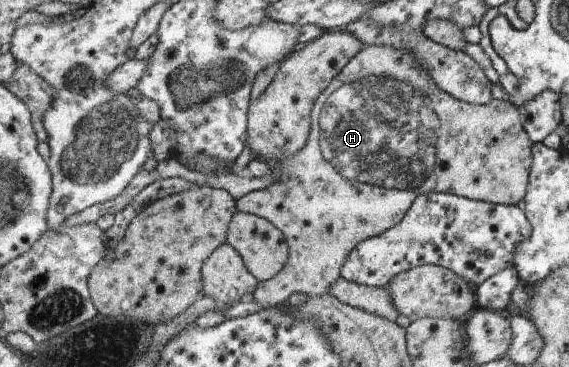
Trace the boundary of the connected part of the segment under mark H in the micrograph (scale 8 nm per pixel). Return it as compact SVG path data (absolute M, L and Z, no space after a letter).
M365 46L349 65L341 72L339 76L332 82L332 88L327 88L316 99L313 111L311 111L311 130L309 131L308 144L299 150L297 154L281 160L274 166L273 170L278 174L278 180L271 184L268 188L261 191L254 191L247 194L244 198L237 200L238 211L243 213L253 213L264 217L271 221L277 228L285 234L285 238L289 244L289 260L285 267L275 278L267 281L259 281L257 291L253 295L253 300L259 302L264 309L272 307L280 307L286 304L287 298L291 294L297 292L307 295L308 298L315 298L315 296L325 296L325 294L332 294L339 298L345 304L351 304L355 308L383 316L391 322L397 320L399 316L398 311L393 305L393 298L391 292L386 287L376 288L369 287L355 282L349 282L342 276L342 269L345 262L349 260L351 252L365 240L374 238L388 231L401 220L405 219L409 210L416 204L419 196L437 193L452 193L459 197L472 199L473 201L484 201L492 204L503 205L522 205L525 196L529 189L529 174L533 167L533 142L529 138L527 130L525 130L524 121L522 120L520 110L509 101L494 99L488 104L475 105L459 100L455 96L451 96L449 92L438 88L437 84L431 80L429 72L423 70L417 62L417 58L407 52L407 50L397 50L393 46Z

